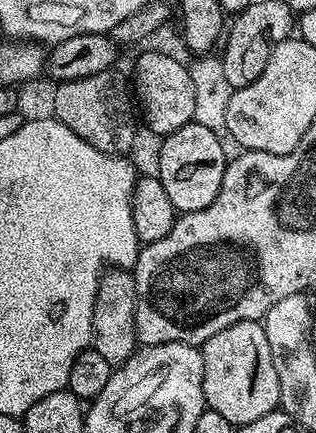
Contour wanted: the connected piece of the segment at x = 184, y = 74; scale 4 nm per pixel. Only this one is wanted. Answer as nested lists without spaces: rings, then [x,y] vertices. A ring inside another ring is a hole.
[[[159,50],[141,53],[133,68],[131,84],[139,105],[141,118],[158,137],[164,138],[185,124],[194,121],[196,96],[190,67],[177,58]]]

